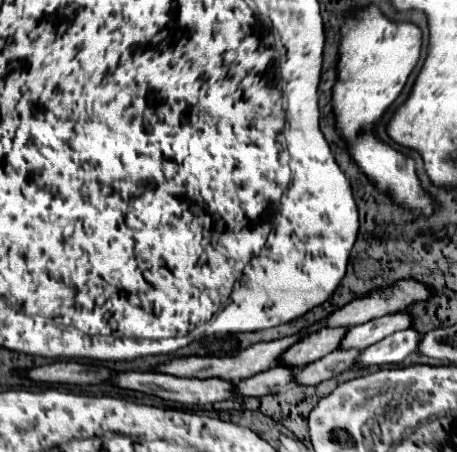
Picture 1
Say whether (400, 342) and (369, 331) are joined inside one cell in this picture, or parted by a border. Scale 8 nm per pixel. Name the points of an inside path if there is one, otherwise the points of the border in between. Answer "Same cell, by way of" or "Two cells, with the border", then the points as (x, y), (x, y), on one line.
Two cells, with the border (361, 351), (368, 348), (368, 346), (372, 346), (372, 344), (376, 344), (376, 342), (381, 342), (384, 338), (396, 332), (412, 327)

